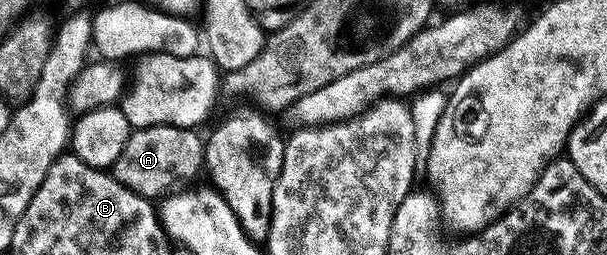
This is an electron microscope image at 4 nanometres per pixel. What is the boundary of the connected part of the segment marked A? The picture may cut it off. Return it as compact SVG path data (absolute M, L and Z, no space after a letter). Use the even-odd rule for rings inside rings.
M174 125L133 129L127 139L127 147L123 147L119 159L111 166L113 178L140 197L160 198L166 191L174 188L172 185L176 177L193 177L197 172L202 172L203 141L195 134L193 129L180 129Z

